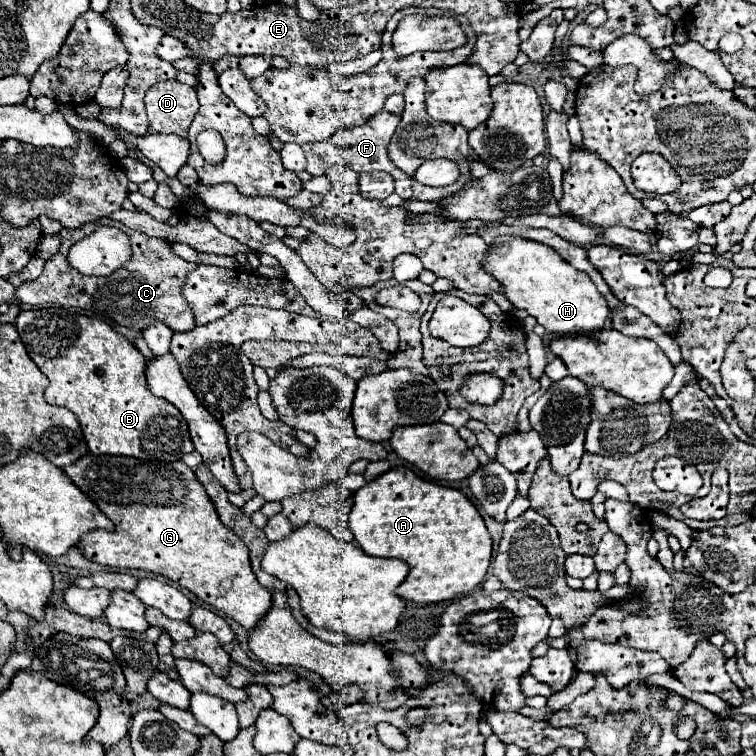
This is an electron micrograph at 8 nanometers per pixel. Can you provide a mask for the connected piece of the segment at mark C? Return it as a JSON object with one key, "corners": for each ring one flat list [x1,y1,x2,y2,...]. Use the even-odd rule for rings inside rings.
{"corners":[[101,218,101,220,95,220,95,222,89,222,85,224,83,228,77,228,77,230,67,230,63,228,61,230,61,248,57,252,57,256,53,256,47,264,45,264,45,270,43,274,33,280,33,282,27,282,23,286,17,288,17,298,27,302,27,304,33,304,33,306,45,306,53,305,63,308,80,308,81,310,89,310,89,312,99,312,101,316,107,316,107,318,113,318,117,324,125,326,125,328,131,328,135,332,143,332,147,326,155,324,155,322,163,322,165,326,169,326,173,332,187,332,192,330,196,324,194,314,181,293,181,286,185,283,187,272,195,270,197,264,195,262,187,262,183,258,179,258,173,250,171,250,171,244,165,240,165,238,149,238,145,236,143,232,137,232,137,230,127,230,123,226,119,226,115,220,109,220,109,218],[99,226,117,226,121,230,125,230,125,234,129,236,131,240,131,246,133,246,133,256,127,264,123,264,123,268,117,268,111,276,85,276,81,272,77,272,65,258,67,258,67,252,69,252,69,246,73,244,73,238,85,238,89,236,95,228]]}

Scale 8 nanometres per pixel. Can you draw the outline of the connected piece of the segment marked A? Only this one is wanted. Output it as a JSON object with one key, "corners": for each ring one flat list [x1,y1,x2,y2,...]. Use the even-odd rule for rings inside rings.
{"corners":[[409,468,389,470,359,488,353,496,349,526,357,544,369,556,401,558,409,564,409,576,405,578,403,586,397,588,397,596,403,600,433,604,465,596,483,582,491,562,491,536,473,502,463,492,423,480]]}

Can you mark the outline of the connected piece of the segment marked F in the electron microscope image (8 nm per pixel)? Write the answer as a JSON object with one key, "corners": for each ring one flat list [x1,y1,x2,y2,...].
{"corners":[[381,110,377,112,371,120,367,120,363,126,355,126,355,128,345,128,345,130,337,130,335,136,331,136,329,140,325,142,309,142,309,144,303,144,303,152,305,152,305,158,307,158,307,172,311,176,323,176,325,170,331,166,331,164,341,164,341,166,349,166,353,168,357,174,365,174,365,172,375,172,375,170,385,170,389,172,395,182,401,182,397,184,397,194,401,198,411,198,413,192,411,192,411,186,413,186,413,180,409,180,409,176,405,176,405,172,401,172,391,160,389,160,389,152,387,152,387,146,389,146,389,140,395,132,395,128,399,126,399,116,387,112,387,110]]}

